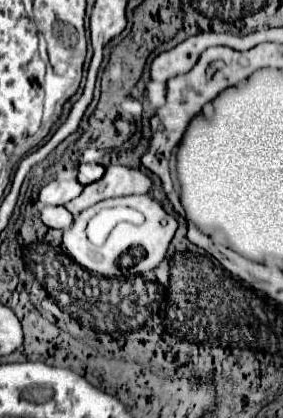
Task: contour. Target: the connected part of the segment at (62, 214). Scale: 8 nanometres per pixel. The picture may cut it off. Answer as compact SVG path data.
M43 207L41 221L51 229L69 229L73 223L73 215L65 207Z

